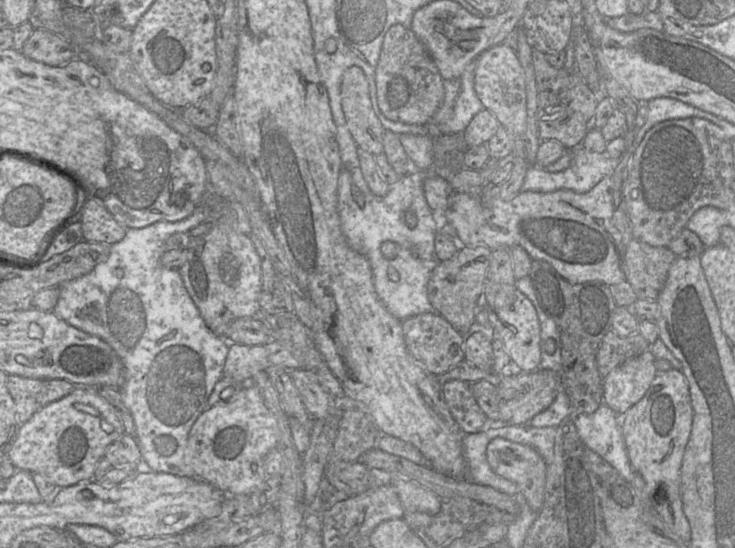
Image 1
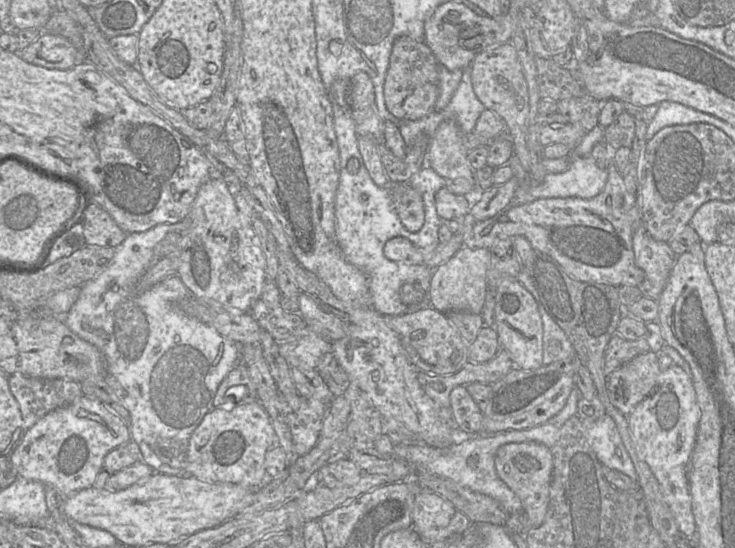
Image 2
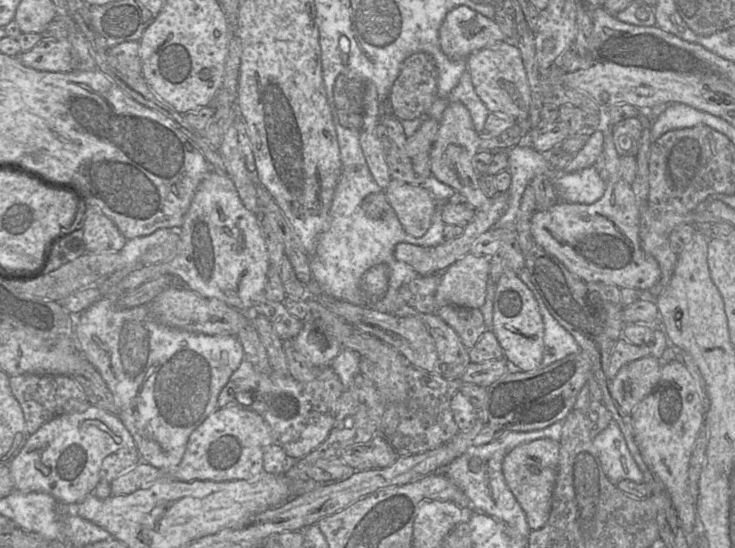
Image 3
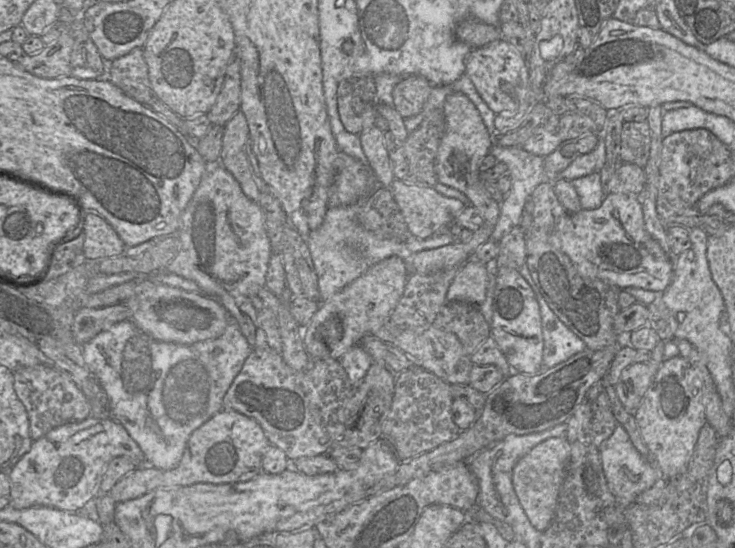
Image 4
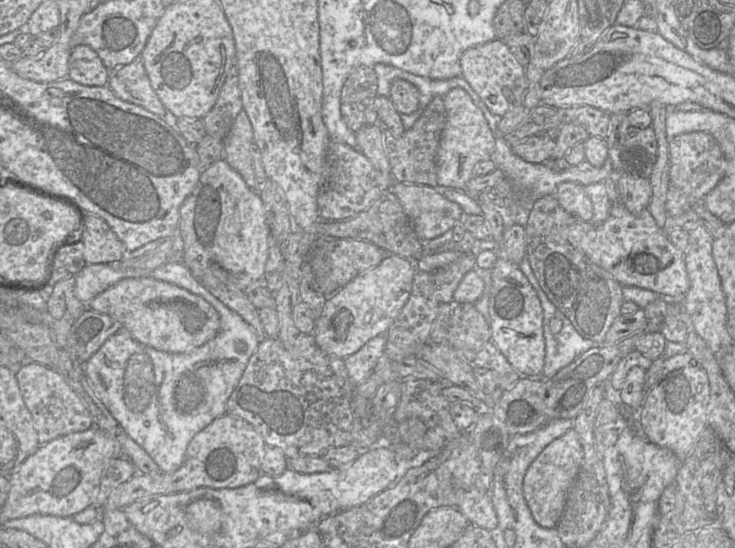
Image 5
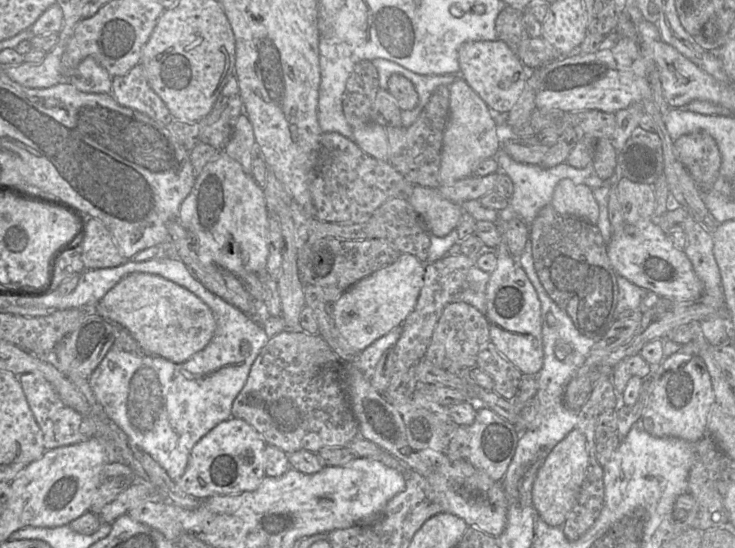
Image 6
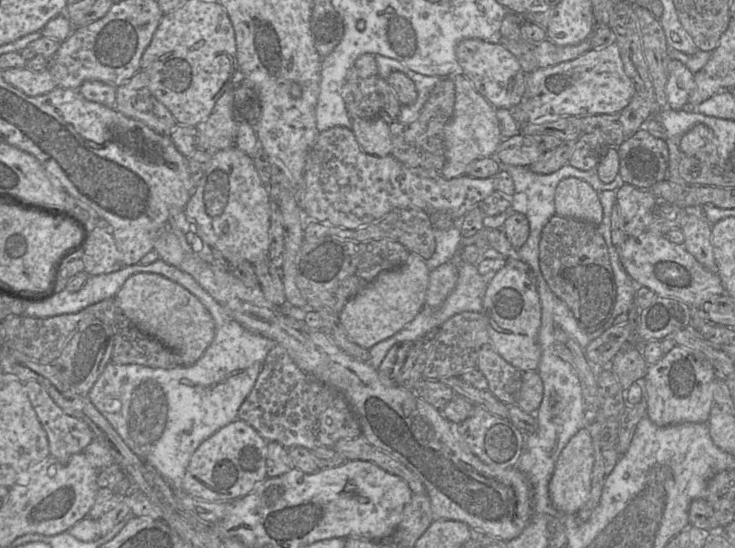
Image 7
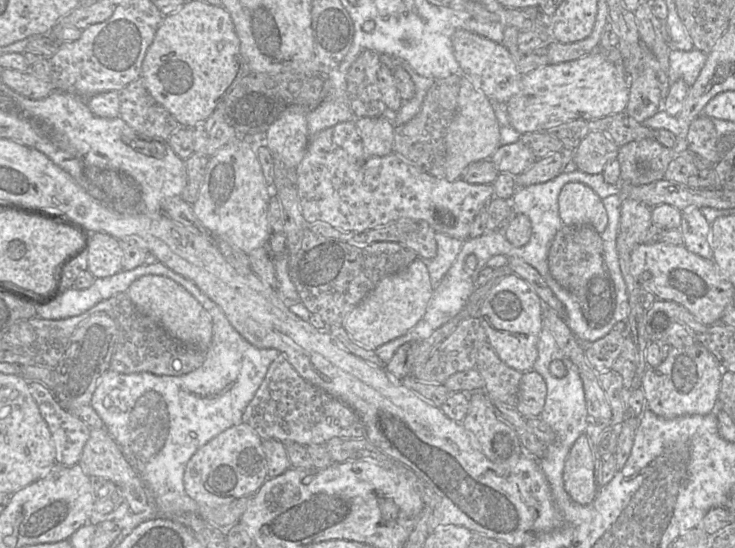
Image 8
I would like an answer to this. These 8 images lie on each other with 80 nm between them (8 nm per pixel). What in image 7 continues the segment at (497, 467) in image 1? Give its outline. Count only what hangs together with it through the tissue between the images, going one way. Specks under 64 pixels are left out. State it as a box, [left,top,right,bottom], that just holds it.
[549,428,595,514]

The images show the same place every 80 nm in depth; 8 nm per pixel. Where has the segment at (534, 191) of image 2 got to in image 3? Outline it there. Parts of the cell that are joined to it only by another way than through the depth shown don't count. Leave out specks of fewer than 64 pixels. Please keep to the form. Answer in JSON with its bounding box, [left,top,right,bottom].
[552,166,606,204]

